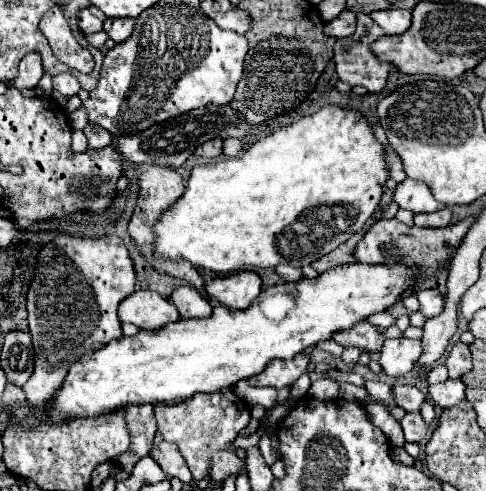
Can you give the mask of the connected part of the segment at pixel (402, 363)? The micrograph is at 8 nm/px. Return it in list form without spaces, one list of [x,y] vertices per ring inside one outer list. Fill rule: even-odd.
[[[397,338],[385,340],[379,352],[379,364],[385,374],[389,376],[403,376],[407,374],[421,356],[421,340]]]

